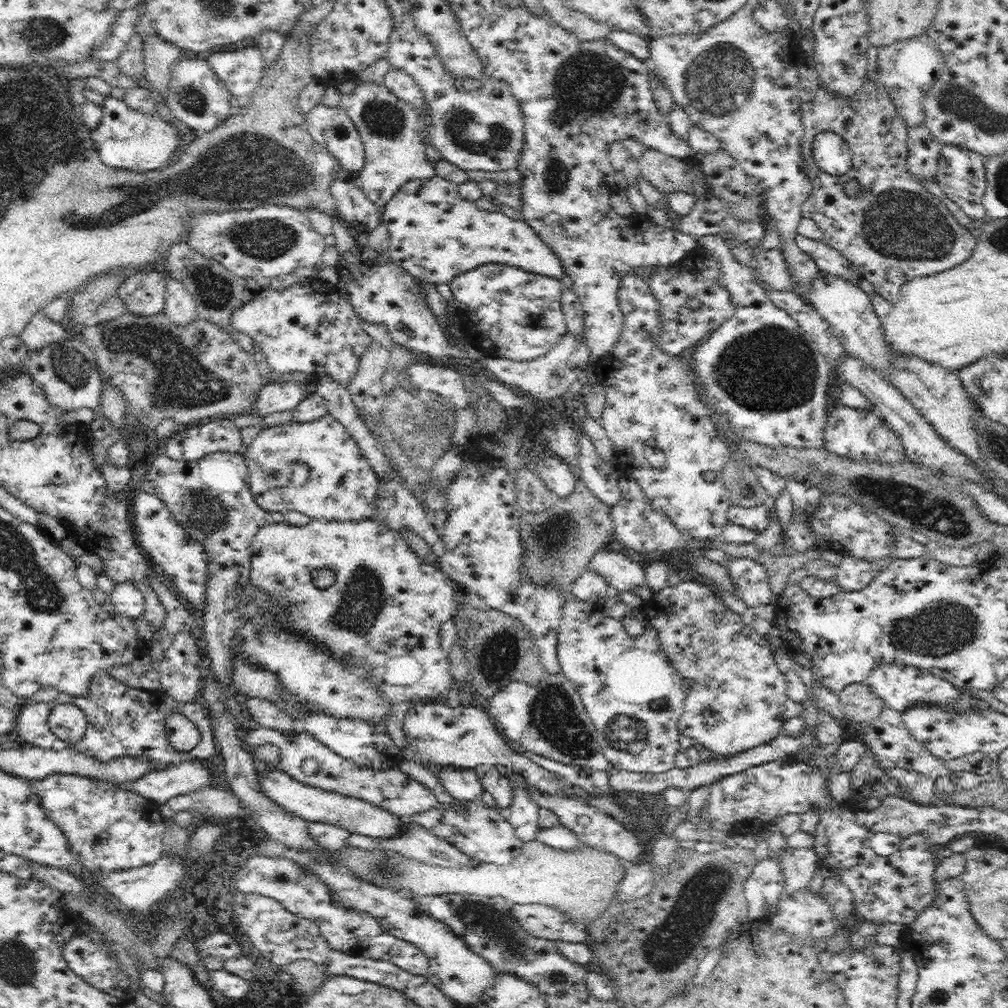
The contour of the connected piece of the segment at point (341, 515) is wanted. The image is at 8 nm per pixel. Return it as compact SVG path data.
M326 415L313 422L295 422L260 429L243 455L250 471L250 490L267 511L296 510L311 519L359 521L372 518L380 478L358 444L338 420Z

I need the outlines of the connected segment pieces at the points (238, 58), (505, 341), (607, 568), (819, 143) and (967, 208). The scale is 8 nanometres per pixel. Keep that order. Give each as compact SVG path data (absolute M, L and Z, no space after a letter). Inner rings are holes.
M258 47L214 52L207 61L231 94L243 102L256 90L266 68Z
M492 262L464 272L448 284L454 292L456 316L464 340L481 348L486 356L534 360L546 354L567 333L561 307L562 283L557 278Z
M614 548L597 551L587 562L587 570L602 576L613 592L632 593L640 586L647 586L641 559L625 556Z
M832 131L818 133L813 138L811 152L815 163L832 176L846 174L853 163L849 144L842 136Z
M942 145L935 180L946 193L946 197L956 203L971 219L972 223L985 221L983 199L987 188L984 156L964 146Z

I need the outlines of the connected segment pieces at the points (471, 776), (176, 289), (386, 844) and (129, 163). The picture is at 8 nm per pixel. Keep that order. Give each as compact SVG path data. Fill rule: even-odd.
M446 767L434 771L439 781L445 786L445 791L455 800L476 800L485 791L476 769Z
M166 276L163 313L174 325L183 325L197 318L197 308L192 294L184 283L174 277Z
M405 822L403 831L397 837L378 839L377 842L380 848L430 865L469 867L476 861L445 838L432 834L416 822Z
M107 96L102 106L103 114L100 122L91 129L91 135L100 152L100 158L106 166L112 168L128 168L136 172L161 169L170 164L179 154L176 146L180 144L178 136L179 124L174 122L174 128L160 120L158 116L144 116L141 110L130 110L123 99Z

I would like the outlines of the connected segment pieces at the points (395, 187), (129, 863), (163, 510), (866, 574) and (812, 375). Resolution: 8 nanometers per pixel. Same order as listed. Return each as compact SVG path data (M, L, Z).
M360 82L353 91L341 94L339 107L352 119L364 143L364 168L354 174L352 181L366 193L366 197L374 202L376 207L384 209L394 194L407 182L416 178L436 176L434 171L436 156L421 135L421 120L418 111L410 103L400 100L384 83Z
M49 774L46 778L40 780L30 781L32 783L32 791L36 793L36 797L40 799L40 805L42 805L42 810L46 817L56 823L56 826L60 827L60 831L64 833L66 839L68 839L68 848L72 853L78 854L80 857L80 865L86 867L86 871L96 872L96 871L115 871L115 870L126 870L132 867L136 868L140 865L146 865L148 863L156 862L163 855L163 833L166 830L167 820L161 813L161 807L157 803L154 803L150 799L142 797L142 795L116 787L112 783L106 783L106 781L101 781L98 779L91 779L86 776L80 776L77 774Z
M138 491L132 501L131 512L135 538L152 563L162 566L172 576L176 588L182 592L184 602L201 618L207 606L208 555L202 543L190 538L167 506L155 494Z
M845 555L837 564L834 581L846 591L862 590L867 587L877 572L877 566L866 559L852 558Z
M707 234L696 237L697 245L702 245L720 263L718 282L730 291L736 312L723 322L714 332L702 340L692 354L692 367L698 380L706 386L706 394L716 404L720 414L728 419L729 436L734 433L738 439L772 446L792 446L796 449L816 449L824 445L824 425L828 415L828 388L833 373L832 365L818 350L816 341L801 330L799 324L768 298L762 281L756 280L751 268L740 264L732 254L726 239L720 235Z

